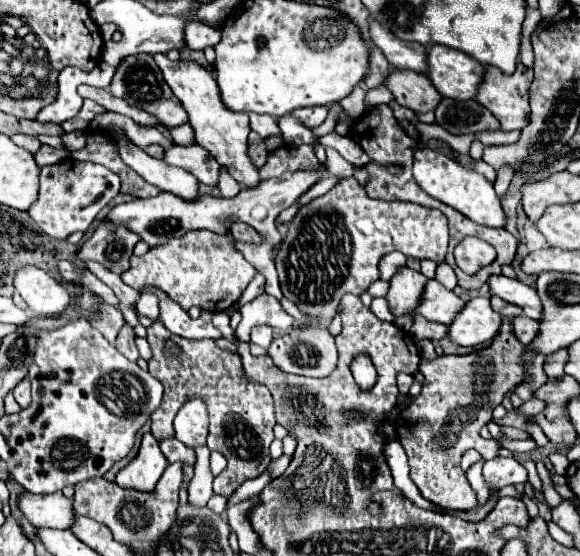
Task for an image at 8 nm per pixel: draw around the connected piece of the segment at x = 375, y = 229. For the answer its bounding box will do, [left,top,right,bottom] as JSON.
[275,178,447,320]

